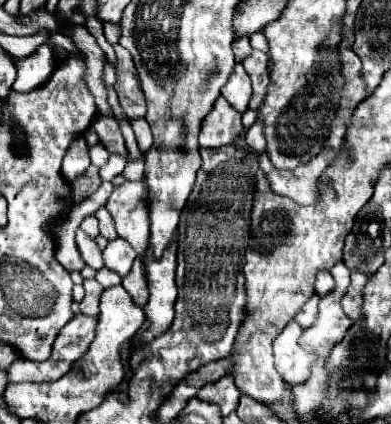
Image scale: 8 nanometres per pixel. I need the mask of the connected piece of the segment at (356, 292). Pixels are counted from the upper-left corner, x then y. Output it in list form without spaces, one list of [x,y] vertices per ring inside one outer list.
[[[354,270],[350,286],[348,286],[348,290],[346,290],[344,298],[342,298],[342,308],[354,322],[362,320],[362,314],[360,314],[362,312],[362,288],[364,288],[366,282],[368,282],[368,276]]]

